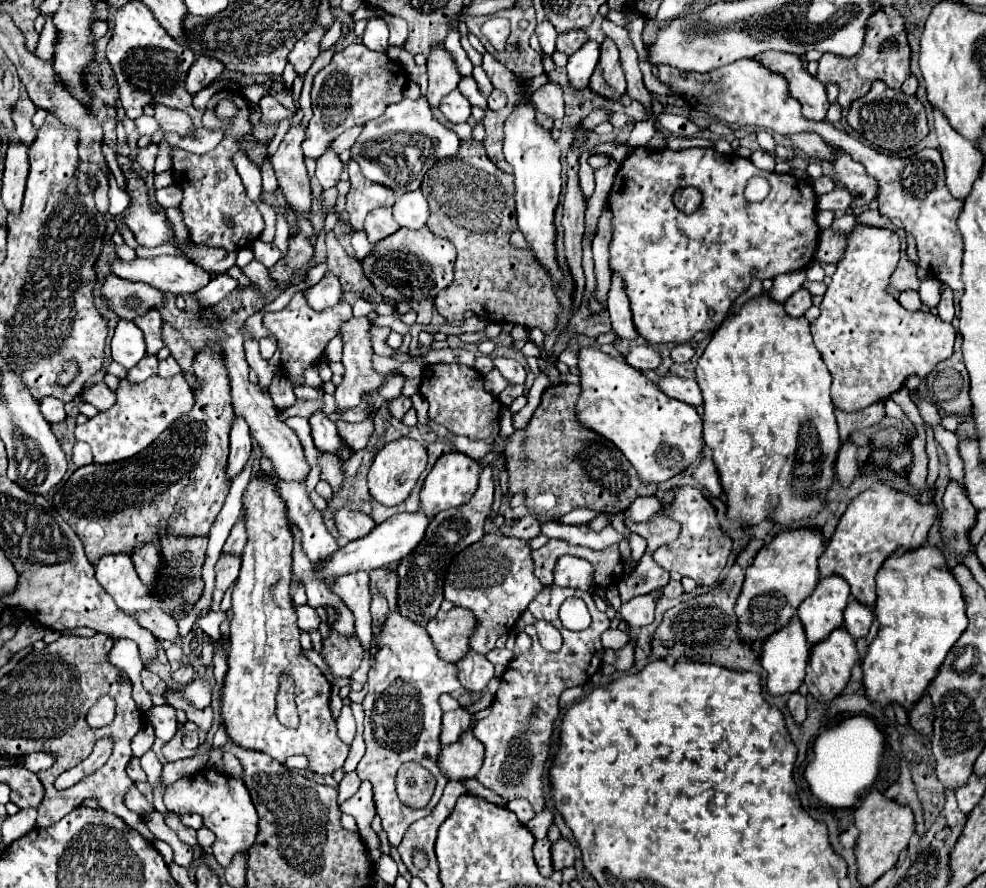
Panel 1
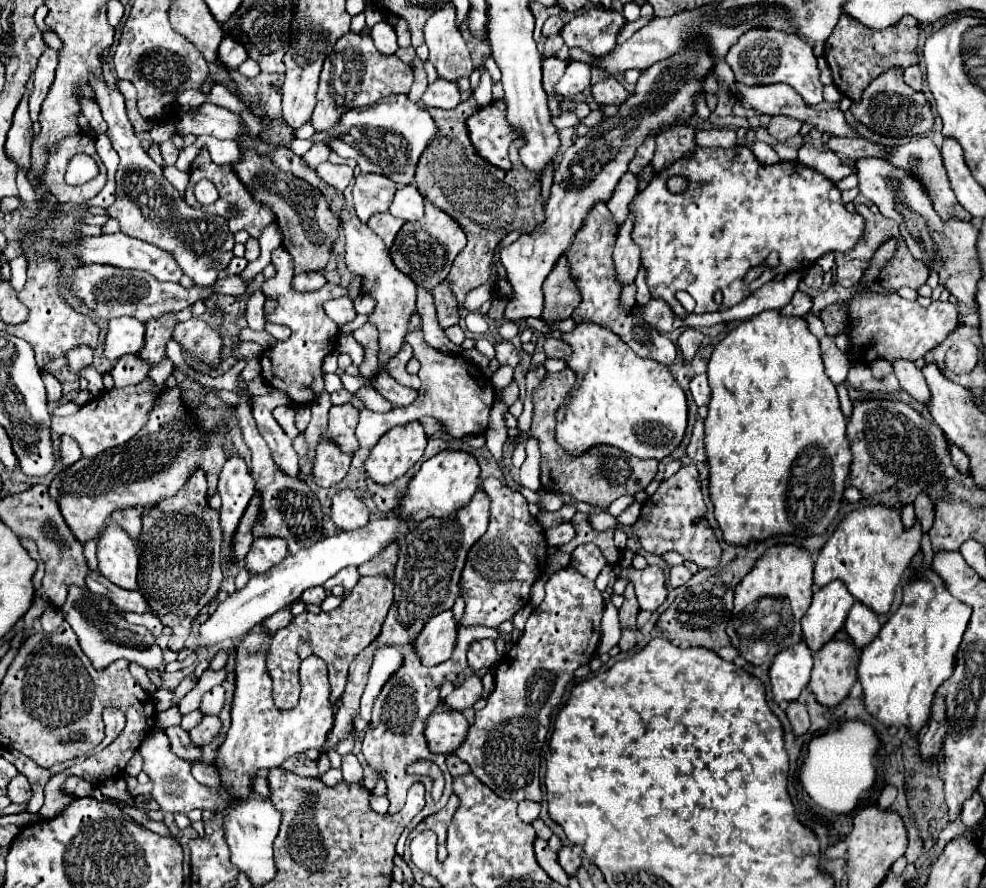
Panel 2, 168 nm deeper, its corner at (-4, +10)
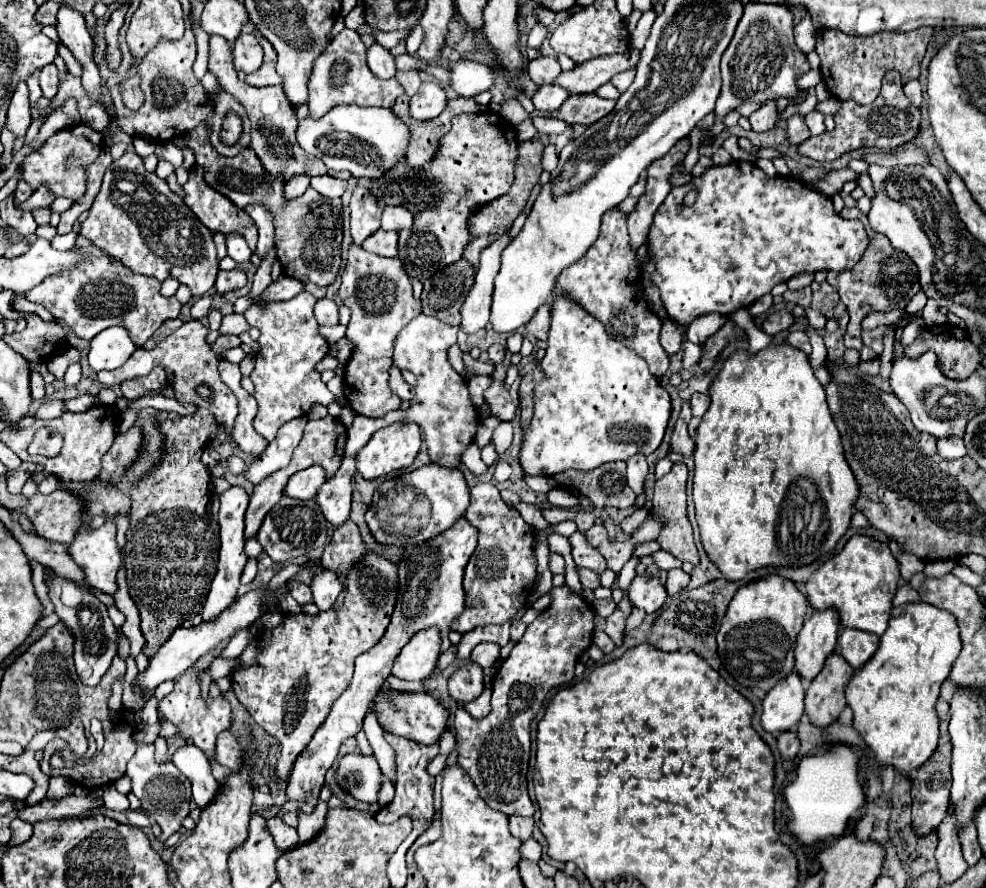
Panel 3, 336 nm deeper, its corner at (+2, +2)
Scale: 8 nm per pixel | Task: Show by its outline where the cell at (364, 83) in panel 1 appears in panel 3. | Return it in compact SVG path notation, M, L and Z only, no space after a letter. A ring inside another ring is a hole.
M344 28L320 54L314 62L314 70L308 82L308 92L310 92L310 116L314 120L320 120L326 112L330 112L334 106L340 104L356 104L356 106L384 106L390 108L396 98L404 94L402 84L396 78L376 78L372 70L366 66L366 46L360 40L358 32Z

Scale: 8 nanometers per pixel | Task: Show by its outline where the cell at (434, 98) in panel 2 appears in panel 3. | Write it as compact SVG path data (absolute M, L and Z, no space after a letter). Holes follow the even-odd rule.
M426 82L410 100L410 114L420 120L432 120L446 108L444 88L436 82Z

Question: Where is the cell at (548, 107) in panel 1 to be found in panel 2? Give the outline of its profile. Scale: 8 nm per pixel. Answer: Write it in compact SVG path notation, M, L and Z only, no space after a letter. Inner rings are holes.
M550 56L550 58L544 58L542 60L542 72L544 72L544 90L548 96L552 96L552 88L554 84L562 78L564 70L566 70L566 62L556 58L556 56Z

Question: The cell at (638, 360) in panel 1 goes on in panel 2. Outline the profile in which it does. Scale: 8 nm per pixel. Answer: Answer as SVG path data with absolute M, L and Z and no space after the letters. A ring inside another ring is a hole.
M600 202L598 206L594 206L594 210L588 214L586 218L586 226L576 234L572 248L568 250L566 258L570 264L570 278L574 280L582 302L574 308L572 318L576 322L594 322L594 324L602 324L612 328L614 334L618 334L640 358L650 358L656 360L664 366L670 366L676 358L676 346L662 336L654 326L650 326L644 318L642 312L636 310L626 310L620 304L620 292L622 292L622 282L618 282L616 278L616 270L614 270L614 260L612 260L612 252L614 252L614 238L618 234L618 224L612 218L610 210Z

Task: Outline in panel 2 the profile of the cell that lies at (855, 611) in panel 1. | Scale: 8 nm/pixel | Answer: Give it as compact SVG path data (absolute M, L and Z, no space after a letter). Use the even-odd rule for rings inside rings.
M926 570L916 582L904 586L902 606L882 626L882 630L878 616L860 602L854 602L844 630L852 638L856 650L866 646L860 654L858 680L864 690L864 706L876 720L884 726L904 726L912 736L928 724L934 694L954 672L956 652L968 626L970 612L970 606L952 598L938 574L932 570ZM914 586L922 586L922 590L928 592L914 592Z

